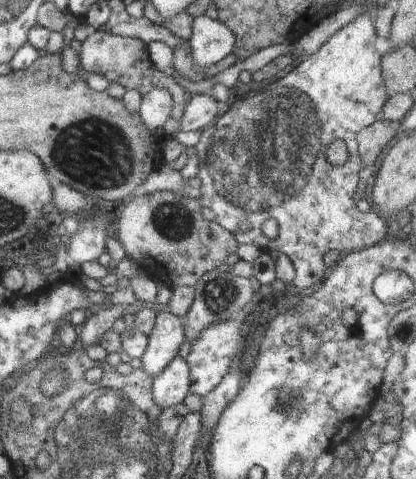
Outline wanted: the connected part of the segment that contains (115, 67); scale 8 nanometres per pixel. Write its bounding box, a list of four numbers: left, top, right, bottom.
[78,29,191,137]

